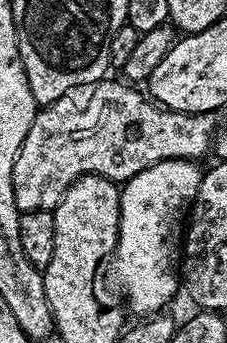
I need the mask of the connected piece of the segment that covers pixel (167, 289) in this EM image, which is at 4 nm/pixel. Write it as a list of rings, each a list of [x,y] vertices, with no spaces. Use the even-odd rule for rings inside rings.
[[[164,159],[160,163],[152,163],[144,171],[140,171],[132,179],[128,179],[120,189],[120,231],[118,232],[118,246],[115,247],[112,254],[114,261],[114,273],[118,276],[118,281],[122,284],[122,289],[126,292],[126,297],[130,300],[130,305],[138,315],[153,315],[167,308],[166,304],[173,299],[177,293],[180,293],[180,250],[184,240],[184,226],[188,220],[190,207],[196,199],[196,191],[200,191],[200,183],[204,172],[203,166],[198,161],[185,161],[184,159]]]

